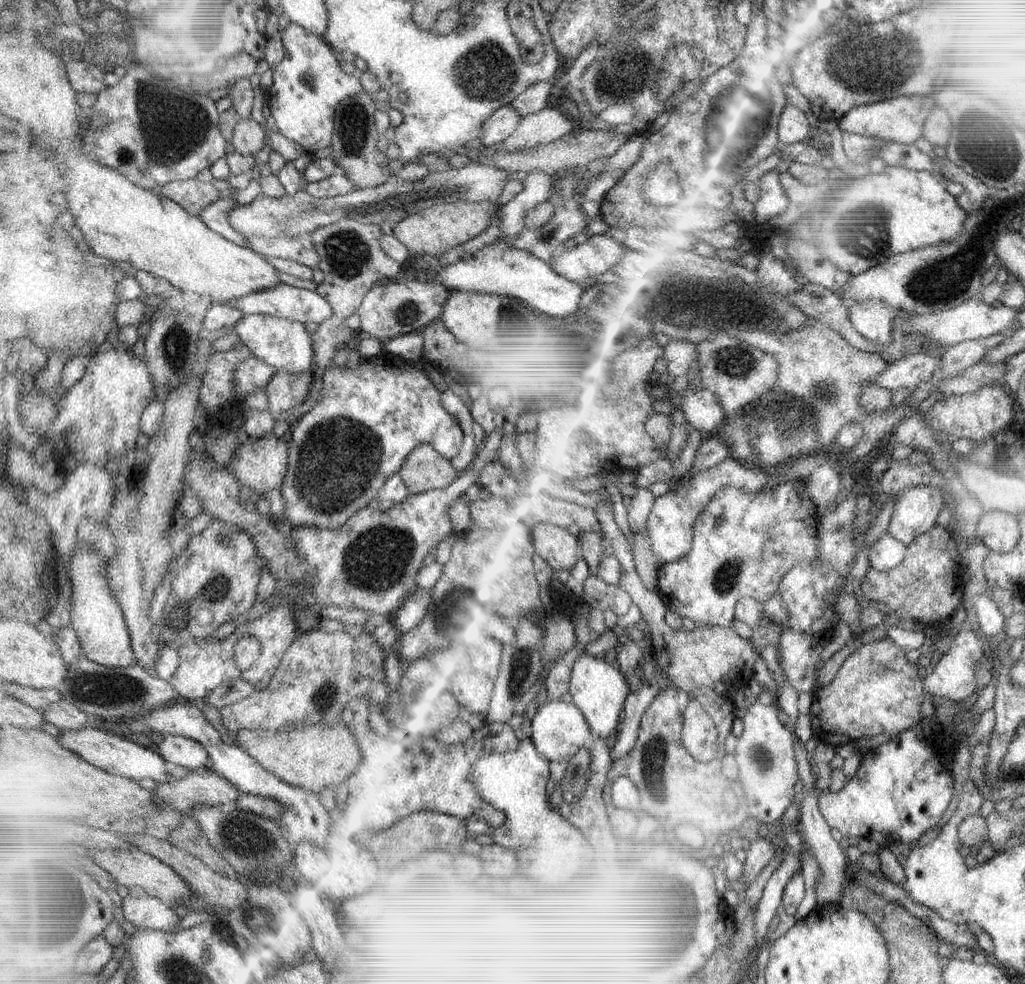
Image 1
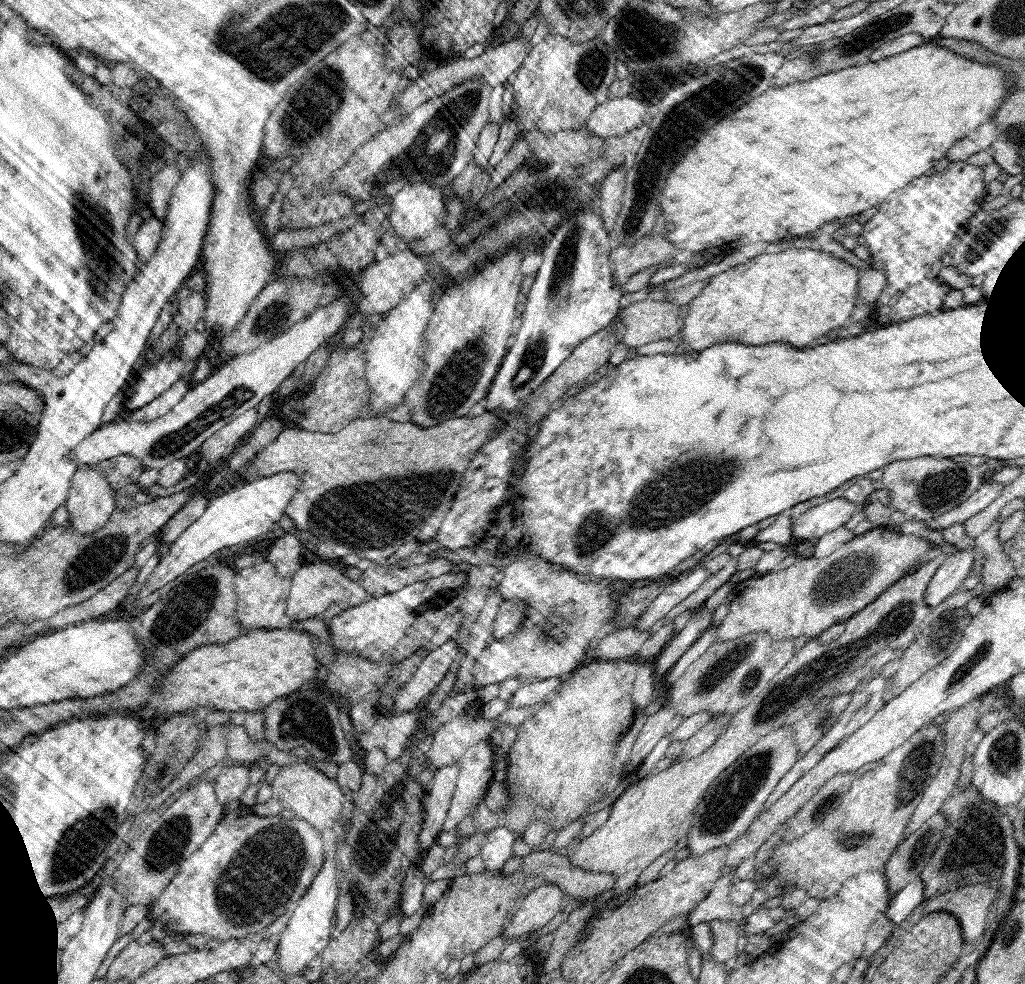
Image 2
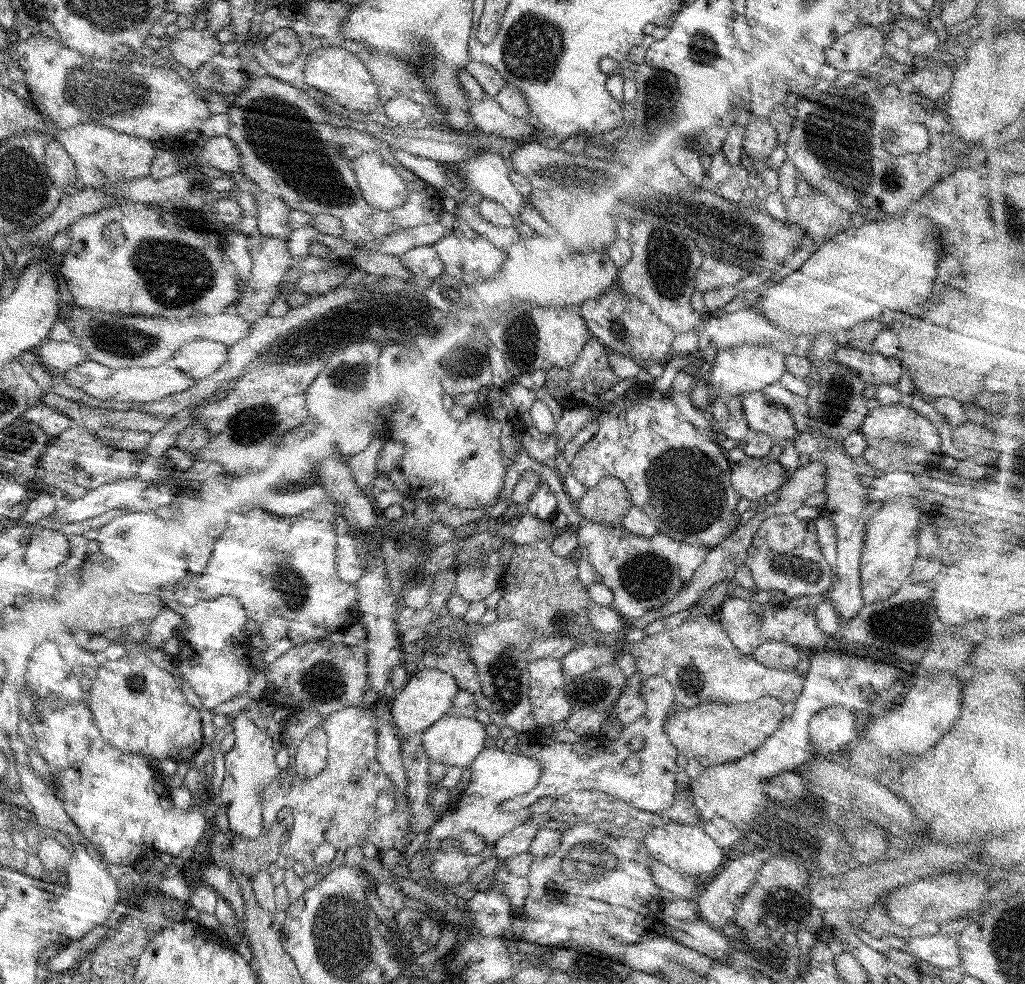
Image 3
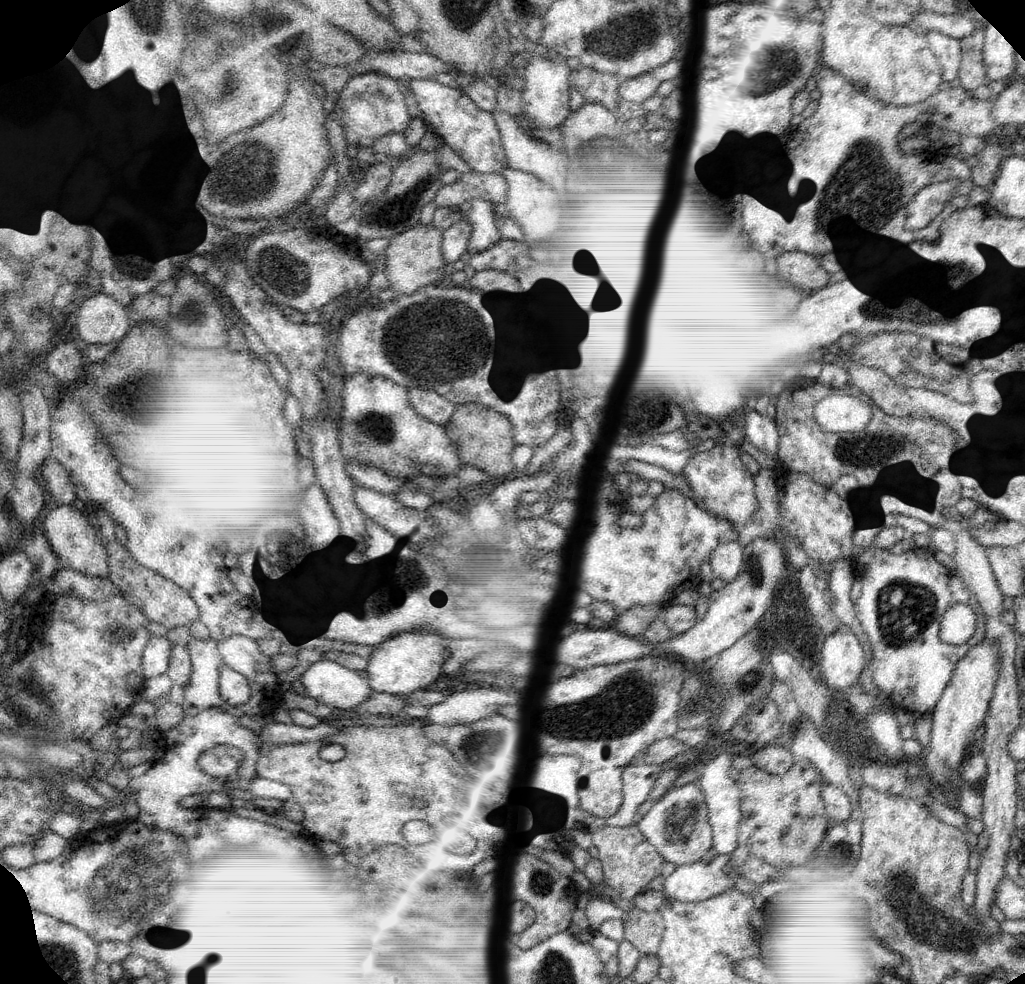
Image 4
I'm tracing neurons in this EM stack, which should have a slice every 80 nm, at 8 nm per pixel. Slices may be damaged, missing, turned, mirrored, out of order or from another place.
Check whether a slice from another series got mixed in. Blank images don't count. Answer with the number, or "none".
2

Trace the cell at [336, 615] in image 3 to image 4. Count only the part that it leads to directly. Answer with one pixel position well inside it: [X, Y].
[613, 715]

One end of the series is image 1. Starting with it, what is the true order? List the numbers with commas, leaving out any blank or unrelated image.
1, 3, 4

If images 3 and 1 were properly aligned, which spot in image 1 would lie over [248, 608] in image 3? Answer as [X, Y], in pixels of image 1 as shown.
[775, 588]

